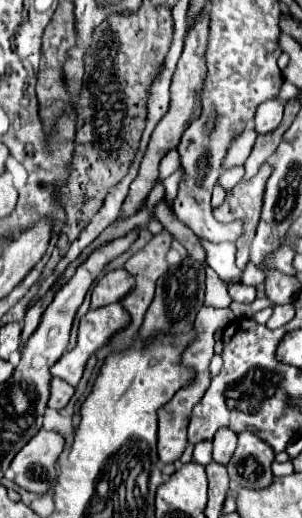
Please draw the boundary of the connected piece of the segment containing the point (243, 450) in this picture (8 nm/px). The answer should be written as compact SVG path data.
M239 433L235 457L229 461L227 471L231 481L247 489L265 489L273 483L271 463L275 453L269 445L263 445L255 433Z

